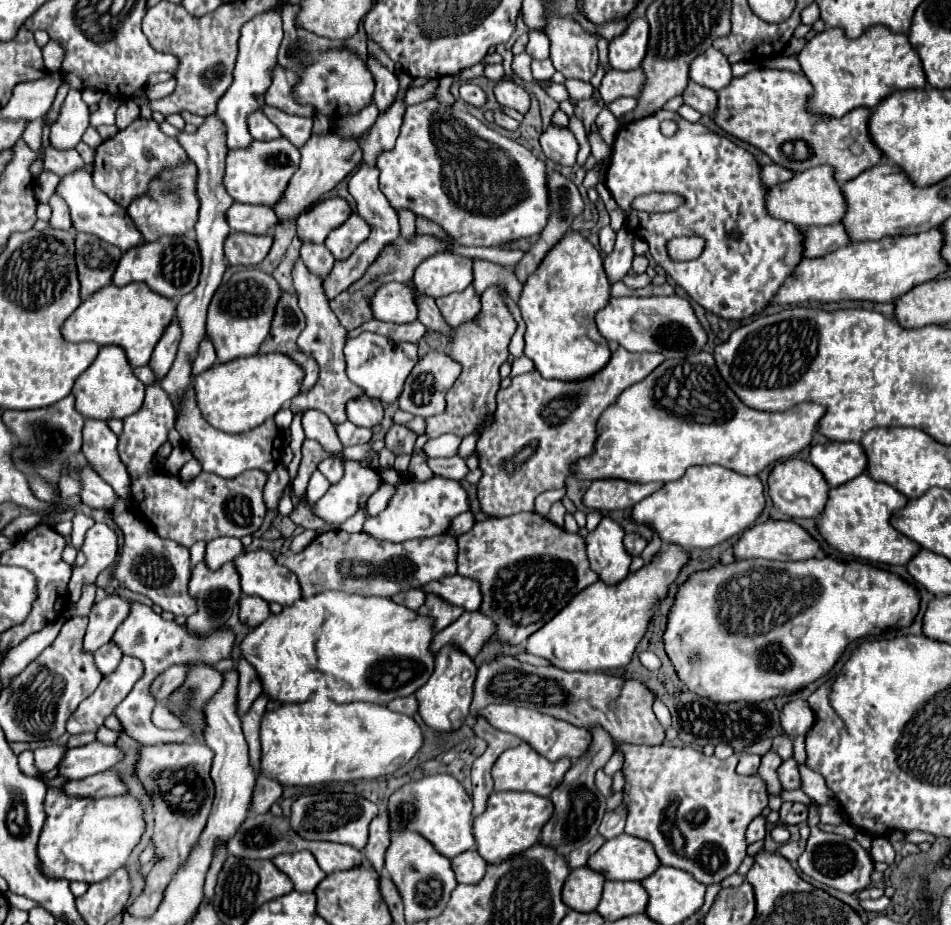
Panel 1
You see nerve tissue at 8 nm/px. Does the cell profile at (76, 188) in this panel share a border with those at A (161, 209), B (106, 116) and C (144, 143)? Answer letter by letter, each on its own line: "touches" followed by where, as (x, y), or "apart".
A: touches (134, 225)
B: apart
C: touches (105, 194)

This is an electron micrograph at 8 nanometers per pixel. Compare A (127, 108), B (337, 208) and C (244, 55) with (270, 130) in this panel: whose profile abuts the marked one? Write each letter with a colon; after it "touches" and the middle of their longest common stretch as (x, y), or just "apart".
A: apart
B: apart
C: touches (247, 123)

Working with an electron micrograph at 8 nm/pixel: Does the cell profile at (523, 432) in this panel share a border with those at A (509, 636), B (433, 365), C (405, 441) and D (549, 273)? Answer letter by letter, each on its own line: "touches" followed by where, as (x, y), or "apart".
A: touches (510, 515)
B: apart
C: apart
D: touches (572, 379)

